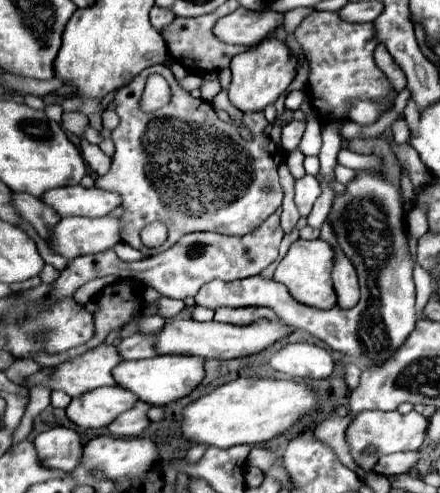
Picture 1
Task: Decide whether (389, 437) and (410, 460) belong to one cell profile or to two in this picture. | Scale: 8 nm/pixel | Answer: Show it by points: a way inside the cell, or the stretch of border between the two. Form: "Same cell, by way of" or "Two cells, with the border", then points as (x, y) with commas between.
Two cells, with the border (374, 471), (375, 467), (377, 466), (378, 460), (382, 456), (392, 455), (393, 453), (405, 451), (418, 451)

